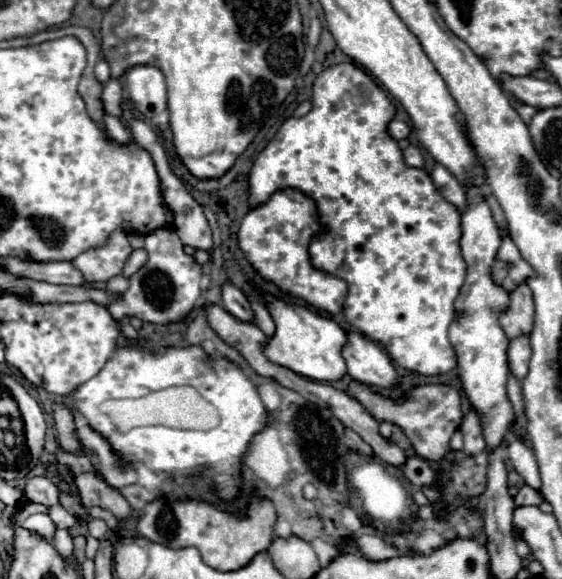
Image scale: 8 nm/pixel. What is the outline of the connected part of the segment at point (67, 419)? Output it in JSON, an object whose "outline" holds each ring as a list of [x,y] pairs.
{"outline":[[[54,403],[52,405],[52,413],[54,413],[54,423],[56,423],[58,441],[60,441],[62,451],[66,451],[70,455],[84,457],[86,451],[84,451],[82,443],[76,439],[76,427],[74,427],[72,411],[64,403]]]}

